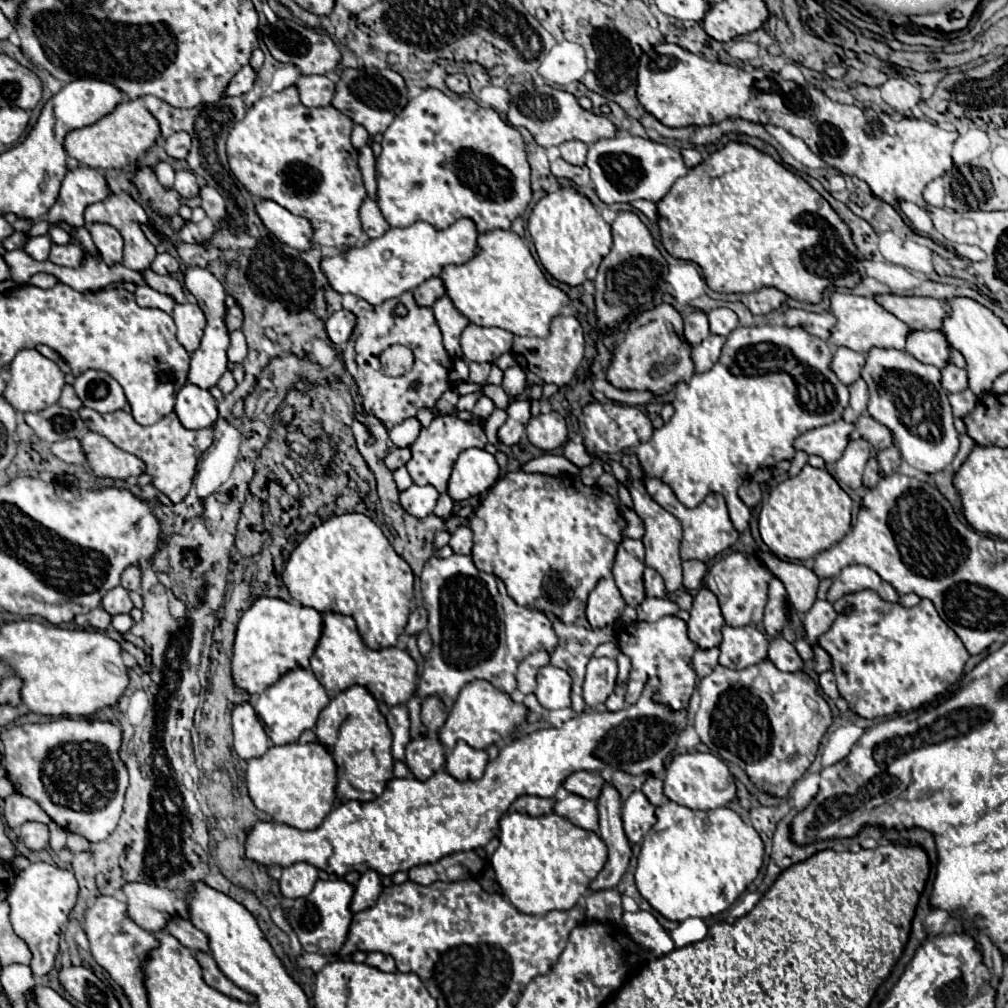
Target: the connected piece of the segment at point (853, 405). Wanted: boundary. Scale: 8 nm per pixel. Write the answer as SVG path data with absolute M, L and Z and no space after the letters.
M859 378L857 382L853 382L849 386L849 392L851 392L851 400L849 400L849 408L843 412L843 420L845 422L857 422L857 418L867 410L869 390L867 390L867 384Z

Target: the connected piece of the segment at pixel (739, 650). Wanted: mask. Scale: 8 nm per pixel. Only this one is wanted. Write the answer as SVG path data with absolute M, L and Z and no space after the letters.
M723 626L723 642L719 646L721 656L719 664L733 670L743 670L747 666L759 664L767 658L769 642L763 632L755 626L741 626L731 628Z

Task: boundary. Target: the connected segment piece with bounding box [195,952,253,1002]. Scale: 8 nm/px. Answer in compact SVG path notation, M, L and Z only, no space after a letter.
M197 952L195 954L199 966L203 968L203 980L219 990L221 994L229 996L229 998L235 998L235 1000L241 1000L241 1002L253 1002L253 998L249 998L249 994L245 994L245 990L241 990L239 986L233 986L233 982L229 982L229 978L225 978L221 974L221 970L217 970L217 964L213 962L213 958L209 958L207 952Z

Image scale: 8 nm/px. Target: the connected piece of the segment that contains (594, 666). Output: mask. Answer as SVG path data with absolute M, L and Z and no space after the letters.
M591 658L583 682L583 700L587 700L587 706L595 708L597 704L603 704L615 688L615 678L617 662L613 658Z

